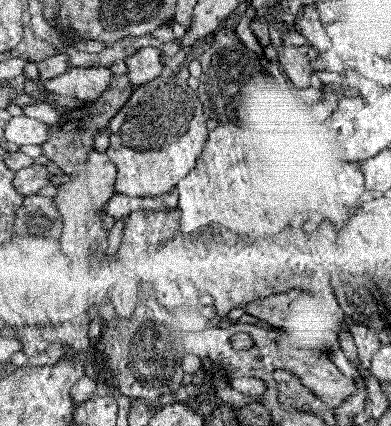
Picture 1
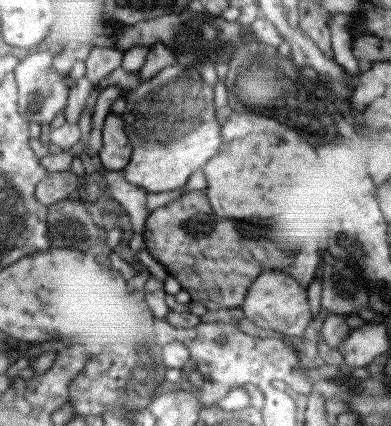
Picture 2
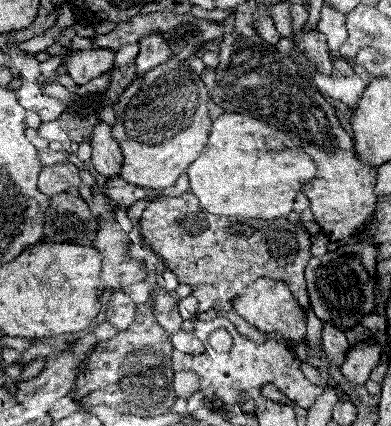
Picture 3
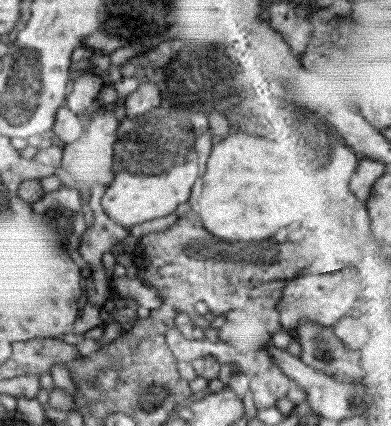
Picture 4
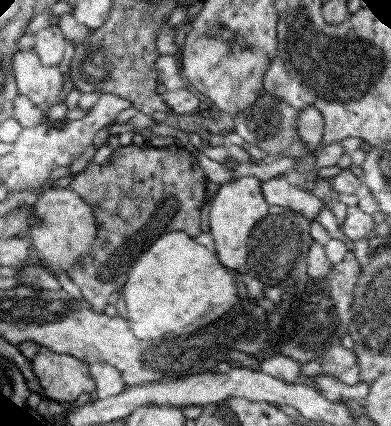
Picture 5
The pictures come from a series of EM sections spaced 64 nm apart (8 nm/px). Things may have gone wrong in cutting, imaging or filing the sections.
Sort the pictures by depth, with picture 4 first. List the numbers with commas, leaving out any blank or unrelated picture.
4, 5, 2, 3, 1

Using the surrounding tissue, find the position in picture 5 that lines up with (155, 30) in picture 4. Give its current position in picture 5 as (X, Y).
(363, 314)

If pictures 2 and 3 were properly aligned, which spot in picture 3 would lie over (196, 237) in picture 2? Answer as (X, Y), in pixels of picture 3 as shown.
(192, 232)

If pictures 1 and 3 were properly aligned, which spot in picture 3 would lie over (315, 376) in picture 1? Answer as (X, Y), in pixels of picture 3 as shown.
(290, 385)

